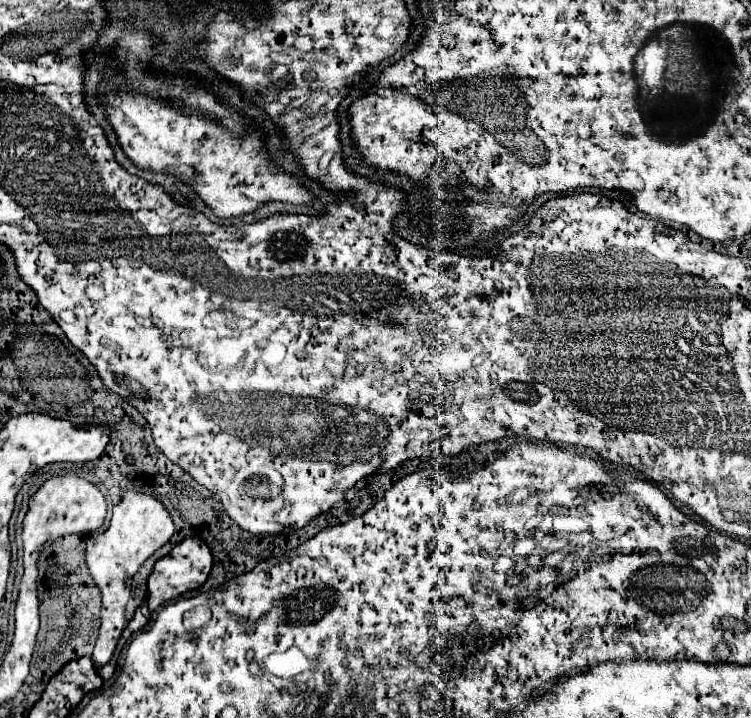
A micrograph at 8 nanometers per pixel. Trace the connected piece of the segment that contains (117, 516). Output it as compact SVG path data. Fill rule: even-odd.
M127 491L123 493L123 499L117 507L113 507L111 523L107 531L99 533L97 537L91 537L87 541L87 569L97 587L103 595L103 607L101 607L101 629L95 643L95 651L91 655L93 663L97 667L109 663L115 645L127 627L125 619L125 605L131 595L131 579L139 571L139 567L159 549L163 547L175 533L175 525L163 507L161 501L157 501L151 495Z

